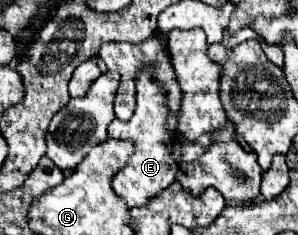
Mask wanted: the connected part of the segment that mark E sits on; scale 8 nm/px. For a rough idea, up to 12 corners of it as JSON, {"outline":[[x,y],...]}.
{"outline":[[143,69],[137,109],[115,119],[111,139],[135,153],[113,177],[115,193],[141,207],[175,181],[165,91]]}

